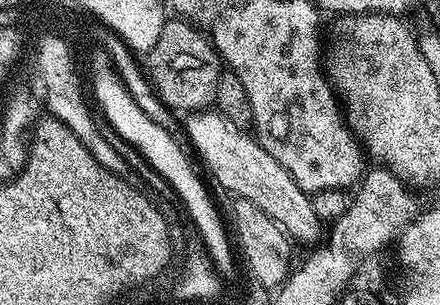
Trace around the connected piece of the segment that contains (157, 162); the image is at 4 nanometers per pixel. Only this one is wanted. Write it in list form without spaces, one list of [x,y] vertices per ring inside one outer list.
[[[96,50],[90,60],[90,72],[92,74],[92,90],[94,96],[107,120],[114,128],[115,132],[134,149],[139,150],[141,158],[157,177],[168,180],[171,185],[175,185],[177,193],[183,196],[183,211],[189,212],[196,221],[195,227],[199,231],[201,243],[206,246],[212,244],[222,244],[225,242],[225,236],[218,232],[208,219],[208,211],[211,210],[212,200],[208,194],[197,172],[192,168],[189,158],[184,154],[183,148],[178,144],[178,139],[173,133],[170,133],[158,126],[156,122],[151,121],[145,113],[139,109],[138,104],[134,102],[129,92],[125,90],[125,84],[120,80],[109,60],[109,55],[102,50]]]

